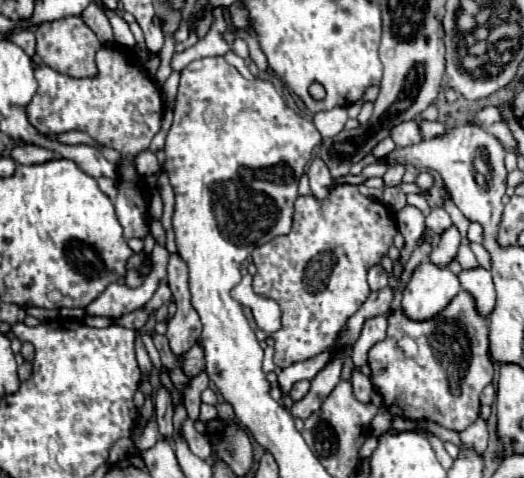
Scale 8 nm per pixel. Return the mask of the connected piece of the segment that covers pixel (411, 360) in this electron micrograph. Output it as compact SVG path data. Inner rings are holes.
M460 290L452 302L430 320L412 320L402 310L390 310L388 334L384 340L374 344L368 352L368 364L372 368L372 382L382 394L384 406L394 414L408 420L432 420L450 430L468 428L480 414L480 392L492 384L494 366L490 360L488 342L488 318L476 310L476 302L470 292Z

